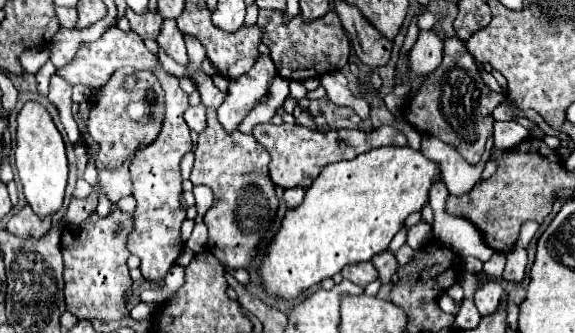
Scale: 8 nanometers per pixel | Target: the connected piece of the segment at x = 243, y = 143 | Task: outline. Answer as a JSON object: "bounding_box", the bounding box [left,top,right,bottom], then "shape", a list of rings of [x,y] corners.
{"bounding_box":[192,108,278,270],"shape":[[[208,108],[208,126],[200,132],[196,150],[194,150],[196,162],[192,168],[192,184],[204,184],[214,192],[214,204],[204,216],[204,224],[208,226],[208,250],[230,270],[238,268],[248,268],[252,260],[258,256],[258,246],[262,244],[264,236],[270,232],[272,222],[278,212],[278,196],[276,196],[276,186],[272,184],[268,176],[268,162],[270,156],[256,142],[252,134],[224,134],[220,130],[220,124],[216,122],[216,110]]]}

